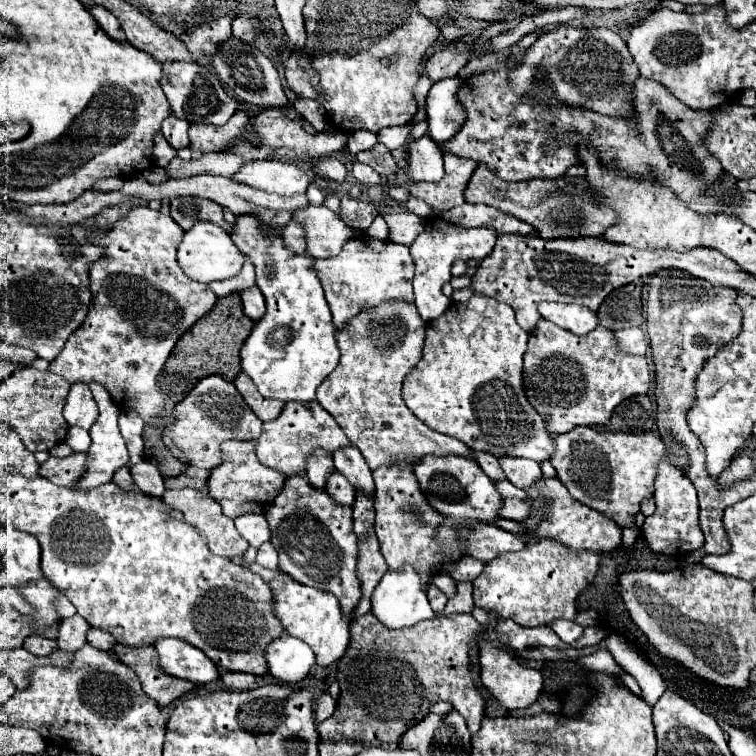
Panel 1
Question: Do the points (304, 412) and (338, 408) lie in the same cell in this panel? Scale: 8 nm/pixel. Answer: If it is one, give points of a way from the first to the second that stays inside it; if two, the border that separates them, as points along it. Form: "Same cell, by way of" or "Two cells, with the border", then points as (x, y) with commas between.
Two cells, with the border (317, 400), (338, 422), (338, 425), (342, 428), (351, 444)

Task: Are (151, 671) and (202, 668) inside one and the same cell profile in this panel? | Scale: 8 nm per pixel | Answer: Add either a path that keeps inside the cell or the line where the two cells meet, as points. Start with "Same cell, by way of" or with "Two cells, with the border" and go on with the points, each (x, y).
Two cells, with the border (154, 644), (159, 655), (160, 665), (168, 675), (187, 679), (187, 682), (198, 685)

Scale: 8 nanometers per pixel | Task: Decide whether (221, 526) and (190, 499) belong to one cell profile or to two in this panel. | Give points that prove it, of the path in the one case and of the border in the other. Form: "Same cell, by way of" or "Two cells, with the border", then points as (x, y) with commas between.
Same cell, by way of (203, 516)

